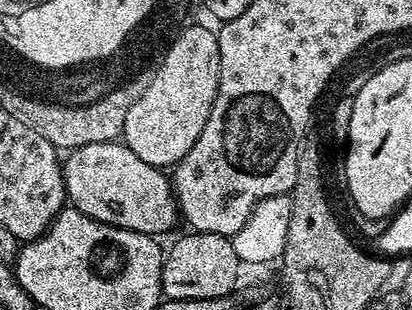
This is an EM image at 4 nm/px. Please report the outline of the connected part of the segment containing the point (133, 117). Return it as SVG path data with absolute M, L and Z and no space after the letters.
M192 24L182 30L180 28L164 59L166 63L158 70L154 80L130 106L122 142L134 150L142 162L150 162L150 166L168 170L186 158L186 154L190 154L190 146L198 142L198 134L202 134L202 126L206 126L206 118L210 118L220 85L216 32L200 24Z

